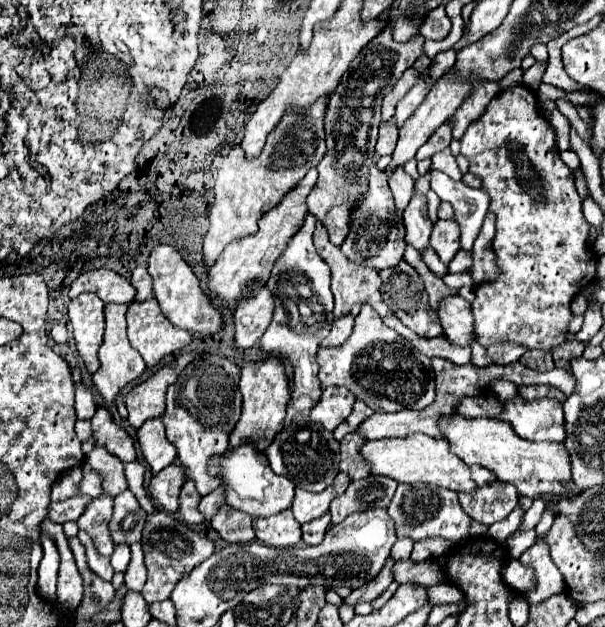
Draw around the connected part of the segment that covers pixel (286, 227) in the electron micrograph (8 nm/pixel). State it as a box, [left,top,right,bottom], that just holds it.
[208,169,318,311]

